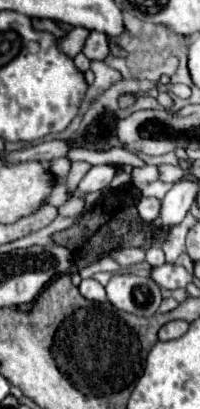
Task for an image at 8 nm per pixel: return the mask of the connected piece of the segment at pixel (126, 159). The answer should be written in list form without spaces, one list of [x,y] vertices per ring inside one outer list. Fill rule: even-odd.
[[[74,148],[69,151],[67,158],[74,161],[86,161],[91,165],[100,164],[114,164],[123,165],[125,167],[143,167],[145,166],[144,161],[142,161],[137,155],[129,152],[125,148],[112,148],[108,151],[93,151],[86,148]]]

